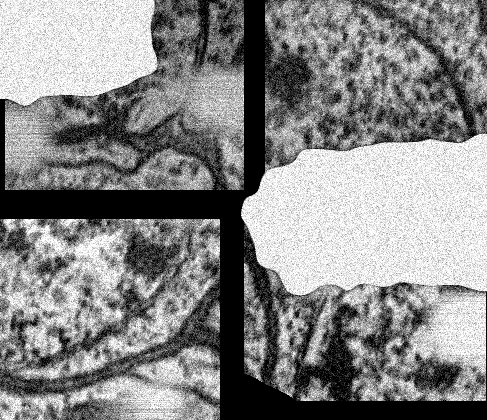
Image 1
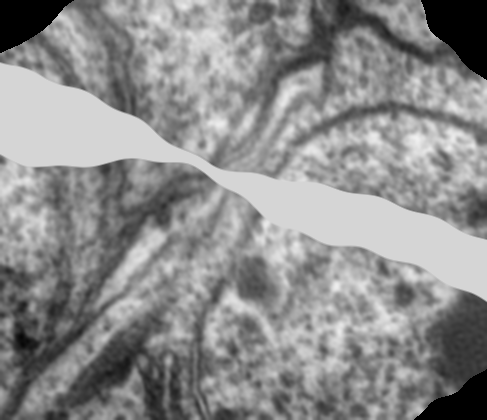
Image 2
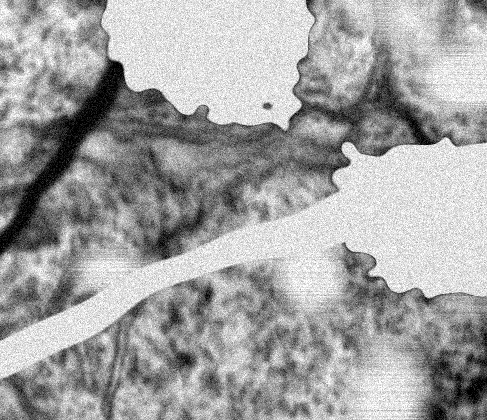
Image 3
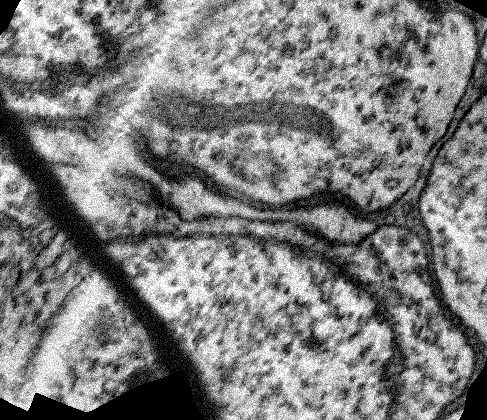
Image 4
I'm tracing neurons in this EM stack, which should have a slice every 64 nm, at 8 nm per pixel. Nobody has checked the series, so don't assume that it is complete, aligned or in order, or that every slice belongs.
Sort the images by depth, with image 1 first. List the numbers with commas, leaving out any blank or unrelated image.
1, 2, 3, 4

